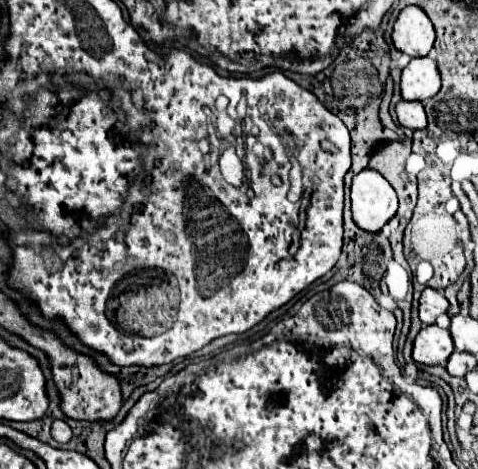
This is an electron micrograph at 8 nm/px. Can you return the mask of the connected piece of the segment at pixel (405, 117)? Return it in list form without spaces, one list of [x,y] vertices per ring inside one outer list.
[[[401,100],[395,106],[395,110],[397,110],[397,118],[399,118],[401,126],[411,128],[411,130],[427,128],[427,116],[425,116],[423,102],[405,102],[405,100]]]

